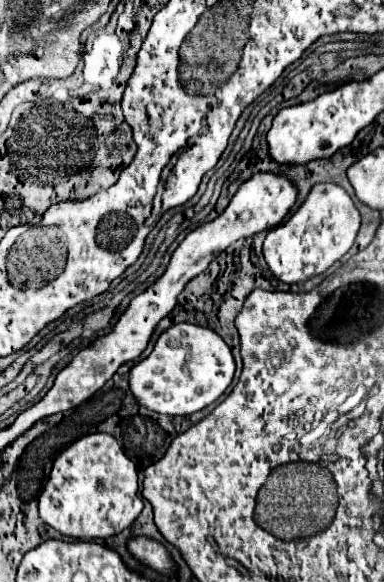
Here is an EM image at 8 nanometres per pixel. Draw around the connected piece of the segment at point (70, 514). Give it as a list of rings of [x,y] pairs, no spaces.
[[[92,433],[72,443],[56,457],[50,479],[38,501],[40,517],[62,535],[92,541],[128,529],[142,511],[136,465],[128,461],[120,443],[108,433]]]

